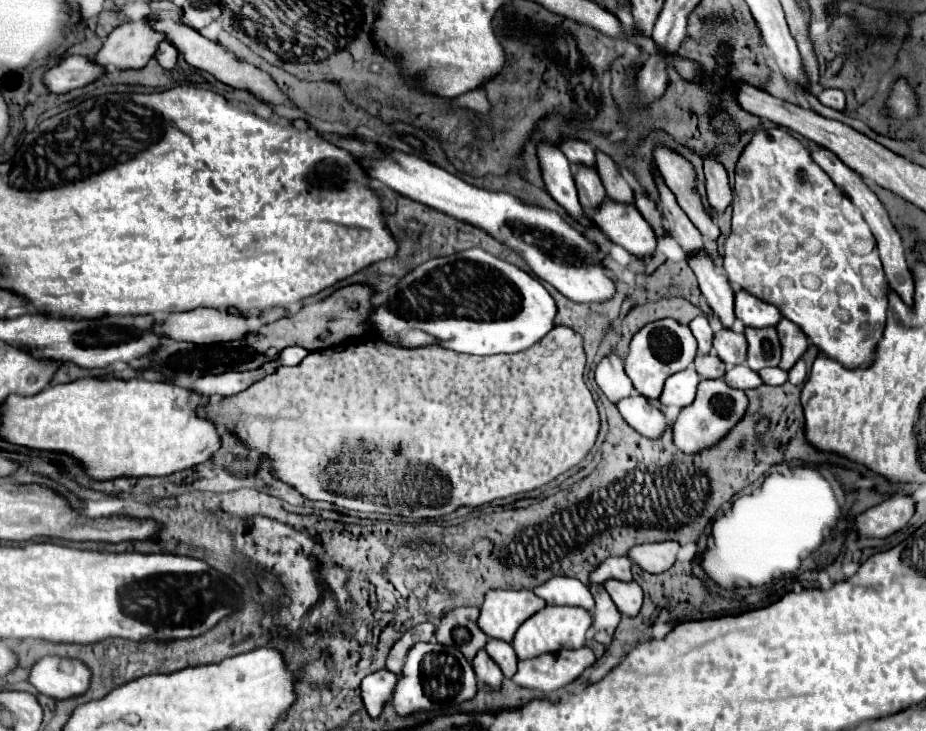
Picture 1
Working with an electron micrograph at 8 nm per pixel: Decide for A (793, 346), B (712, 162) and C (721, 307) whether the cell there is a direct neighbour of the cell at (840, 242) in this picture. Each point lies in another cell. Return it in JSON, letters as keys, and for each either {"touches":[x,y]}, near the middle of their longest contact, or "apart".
{"A":{"touches":[799,327]},"B":{"touches":[732,195]},"C":{"touches":[729,279]}}

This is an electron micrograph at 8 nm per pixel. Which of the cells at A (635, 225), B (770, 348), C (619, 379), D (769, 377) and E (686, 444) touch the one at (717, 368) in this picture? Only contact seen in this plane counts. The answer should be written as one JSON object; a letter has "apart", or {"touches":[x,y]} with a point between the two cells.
{"A":"apart","B":"apart","C":"apart","D":"apart","E":{"touches":[712,379]}}

